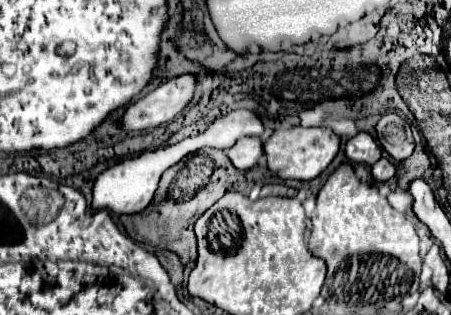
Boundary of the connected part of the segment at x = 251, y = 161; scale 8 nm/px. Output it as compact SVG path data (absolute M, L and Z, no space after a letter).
M242 137L236 141L234 147L230 147L226 151L226 155L230 157L230 161L236 169L252 169L258 163L258 159L264 155L262 139L260 137Z

